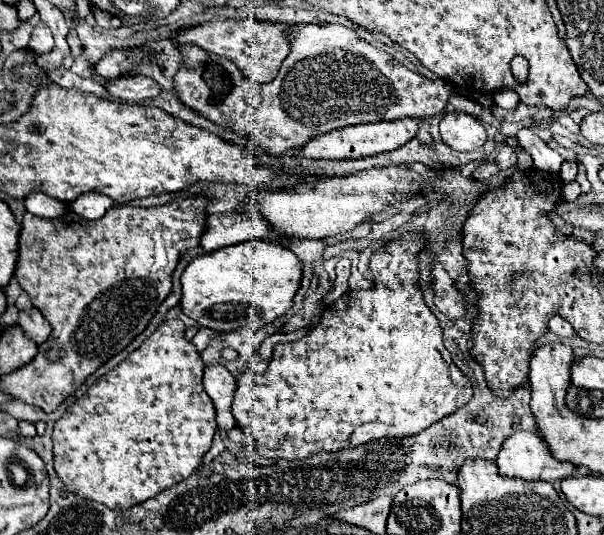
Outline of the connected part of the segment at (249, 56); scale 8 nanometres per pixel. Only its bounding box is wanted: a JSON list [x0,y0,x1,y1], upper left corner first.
[176,21,290,83]

